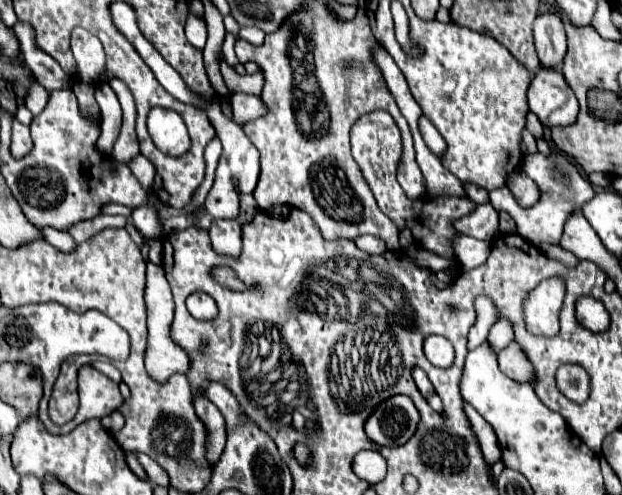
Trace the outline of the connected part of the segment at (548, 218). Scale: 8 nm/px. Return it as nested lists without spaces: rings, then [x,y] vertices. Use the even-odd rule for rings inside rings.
[[[556,151],[550,155],[542,155],[542,153],[526,155],[522,165],[524,165],[524,173],[538,185],[540,201],[528,209],[518,207],[510,190],[503,186],[489,192],[489,202],[494,205],[496,211],[510,213],[510,217],[518,225],[518,235],[522,235],[532,245],[560,243],[568,217],[572,217],[576,211],[582,211],[584,203],[588,203],[596,195],[596,189],[592,187],[588,177],[580,173],[578,165],[570,157],[566,157],[562,151]]]

